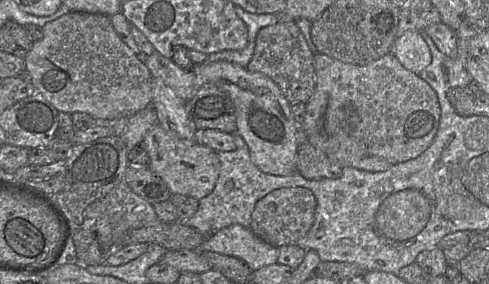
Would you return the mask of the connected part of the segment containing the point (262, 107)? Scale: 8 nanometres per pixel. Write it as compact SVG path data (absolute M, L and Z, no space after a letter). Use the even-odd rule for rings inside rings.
M227 61L200 64L192 71L197 79L197 88L213 84L229 96L236 111L237 132L246 142L251 161L257 168L281 176L297 171L297 123L290 109L291 103L271 78Z

